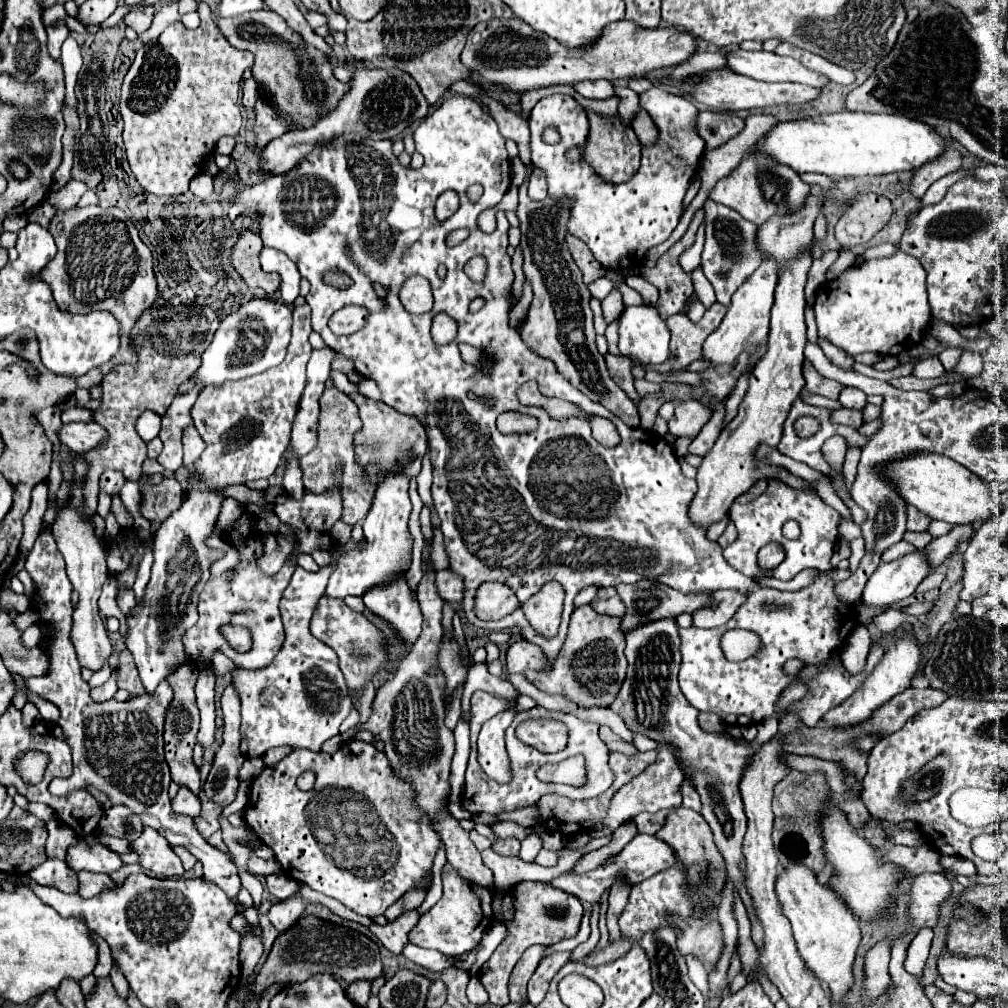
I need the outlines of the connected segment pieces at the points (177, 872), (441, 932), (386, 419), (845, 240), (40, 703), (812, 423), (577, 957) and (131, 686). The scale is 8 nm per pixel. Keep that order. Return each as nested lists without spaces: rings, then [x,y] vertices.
[[[144,828],[140,838],[132,842],[132,848],[140,854],[140,864],[146,870],[162,878],[178,878],[184,874],[180,856],[174,852],[172,844],[166,838],[160,838],[160,834],[156,834],[156,830]]]
[[[450,864],[444,866],[442,880],[444,880],[442,898],[426,914],[420,916],[418,924],[410,930],[408,940],[420,948],[432,948],[446,956],[456,958],[456,956],[470,952],[480,942],[484,934],[484,924],[482,924],[484,910],[488,910],[492,902],[492,894],[488,888],[482,888],[458,876],[458,872],[452,870]]]
[[[350,394],[350,398],[356,402],[362,418],[362,430],[356,434],[356,454],[358,462],[366,468],[368,476],[376,484],[388,472],[404,472],[408,474],[408,478],[418,476],[422,456],[428,446],[424,424],[416,416],[402,414],[380,400],[370,400],[362,394]]]
[[[874,192],[858,196],[854,204],[842,214],[836,224],[836,240],[842,250],[858,244],[866,244],[876,232],[880,232],[892,216],[892,202],[886,196]]]
[[[28,692],[28,700],[30,700],[30,702],[34,702],[34,704],[38,706],[40,714],[42,714],[42,720],[52,722],[52,724],[56,724],[56,722],[58,722],[58,718],[60,718],[60,710],[58,710],[52,702],[48,702],[48,700],[44,700],[44,698],[36,696],[36,694],[30,694],[30,692]]]
[[[802,416],[796,420],[796,432],[800,436],[812,436],[818,430],[818,420],[810,418],[810,416]]]
[[[599,904],[593,905],[593,912],[590,918],[591,934],[587,941],[577,946],[572,951],[572,961],[582,962],[583,959],[590,954],[600,939],[600,931],[598,927],[599,920]]]
[[[124,650],[120,654],[120,662],[118,662],[118,668],[120,668],[120,676],[118,676],[118,688],[126,690],[128,694],[132,696],[138,696],[142,694],[144,690],[144,684],[140,682],[140,676],[138,676],[138,670],[136,670],[136,664],[132,662],[132,654],[128,654],[128,650]]]

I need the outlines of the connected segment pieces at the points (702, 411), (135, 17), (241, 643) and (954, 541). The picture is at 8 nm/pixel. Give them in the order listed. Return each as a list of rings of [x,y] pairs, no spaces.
[[[684,400],[676,404],[672,420],[668,421],[668,430],[676,436],[694,438],[702,426],[710,420],[712,410],[698,400]]]
[[[146,6],[142,12],[128,12],[124,16],[124,22],[126,22],[126,26],[130,26],[138,34],[142,34],[152,24],[152,16],[154,16],[154,8],[152,6]]]
[[[224,626],[222,634],[230,642],[230,646],[236,648],[238,652],[244,652],[244,650],[250,648],[250,634],[246,632],[246,628],[242,628],[242,626]]]
[[[952,526],[952,530],[940,538],[934,538],[922,552],[926,556],[926,562],[930,568],[938,568],[946,558],[950,558],[958,544],[968,540],[972,534],[972,526]]]

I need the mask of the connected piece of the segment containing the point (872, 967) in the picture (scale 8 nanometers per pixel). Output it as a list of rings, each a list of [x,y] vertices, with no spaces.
[[[888,942],[876,944],[866,956],[866,988],[868,988],[868,998],[872,1000],[876,1000],[890,984],[888,962],[890,962]]]

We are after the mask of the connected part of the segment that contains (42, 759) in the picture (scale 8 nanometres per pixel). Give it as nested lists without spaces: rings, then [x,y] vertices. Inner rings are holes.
[[[28,750],[14,760],[14,770],[28,784],[38,784],[42,780],[46,766],[48,766],[48,754],[42,754],[38,750]]]

